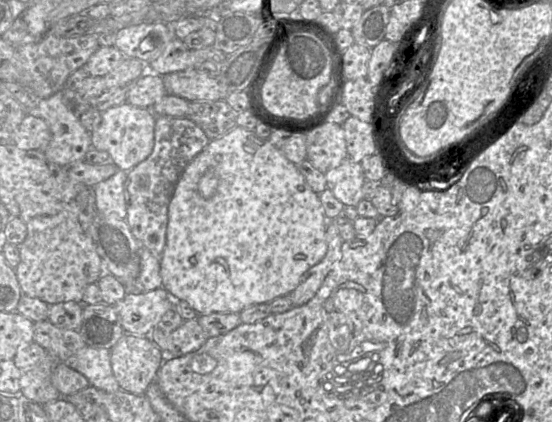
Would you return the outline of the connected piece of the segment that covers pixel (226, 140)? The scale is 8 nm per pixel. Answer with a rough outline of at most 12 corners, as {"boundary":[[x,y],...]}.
{"boundary":[[237,125],[186,166],[162,287],[198,314],[289,295],[319,195]]}

